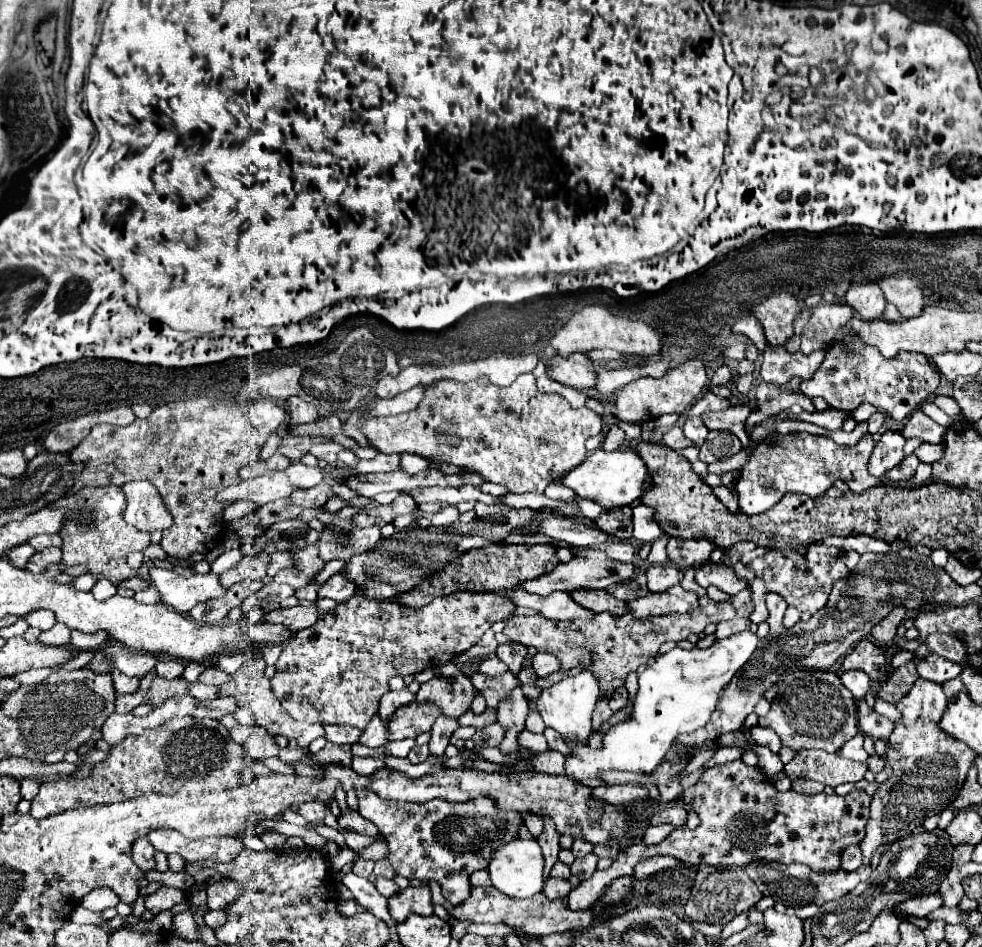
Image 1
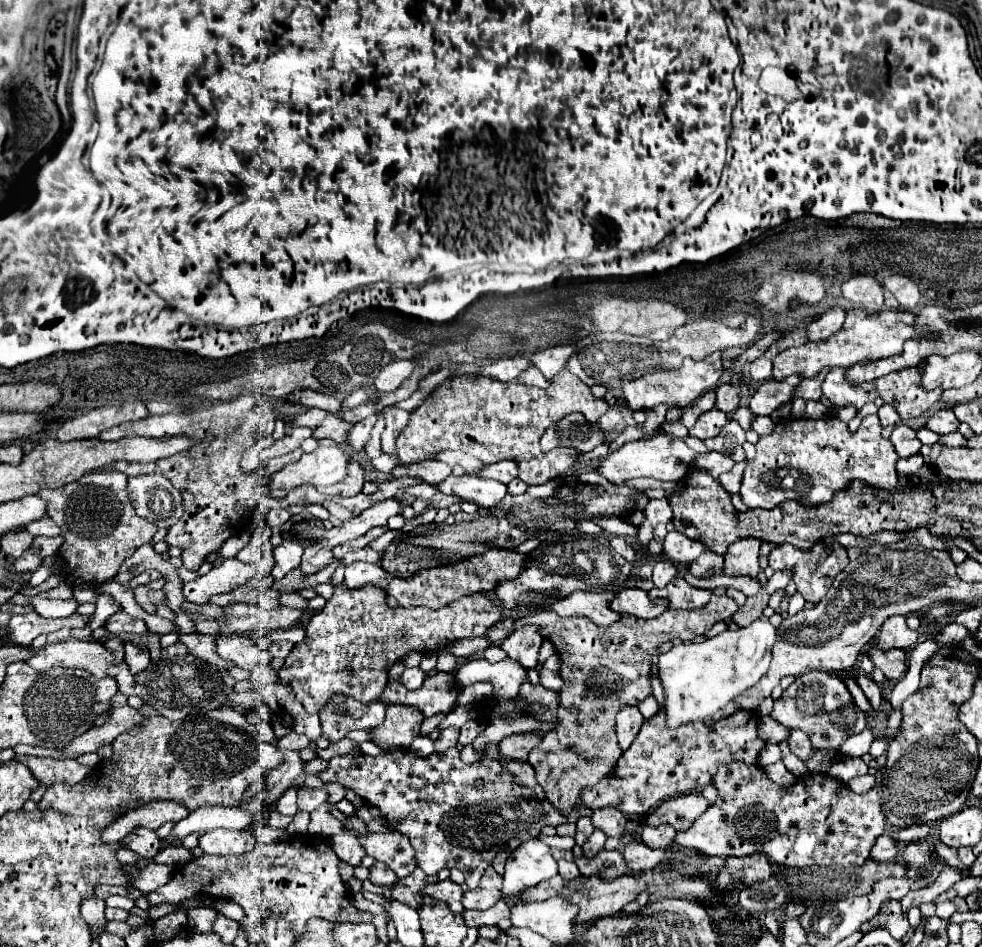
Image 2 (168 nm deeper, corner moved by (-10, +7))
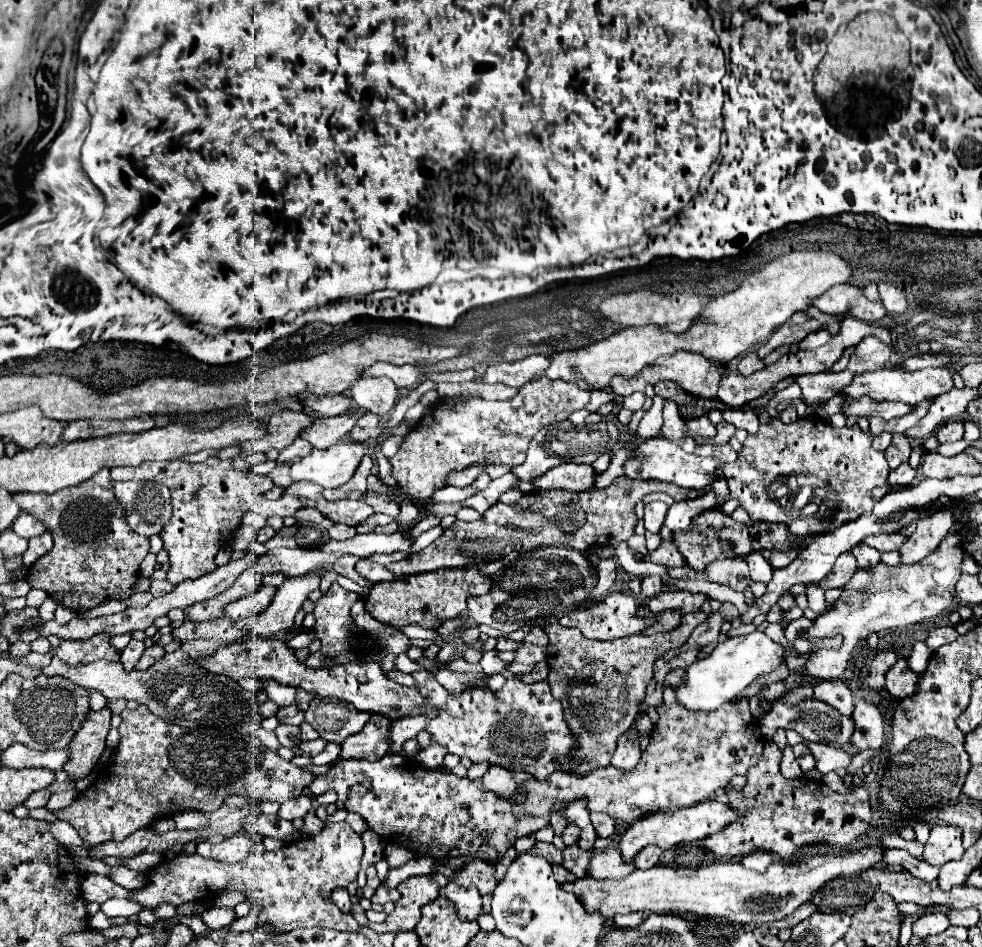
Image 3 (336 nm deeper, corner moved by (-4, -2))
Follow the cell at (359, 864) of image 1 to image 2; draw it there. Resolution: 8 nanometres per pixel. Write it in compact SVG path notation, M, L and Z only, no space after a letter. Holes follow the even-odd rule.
M375 863L371 869L369 869L369 881L375 883L375 885L393 885L397 881L397 875L383 863Z

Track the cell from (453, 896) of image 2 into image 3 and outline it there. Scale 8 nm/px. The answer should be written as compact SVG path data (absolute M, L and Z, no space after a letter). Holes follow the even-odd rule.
M449 882L445 888L441 888L441 894L455 900L455 906L457 906L461 920L477 920L479 918L479 914L481 914L481 894L477 892L475 886L463 888L463 886L457 886L455 882Z

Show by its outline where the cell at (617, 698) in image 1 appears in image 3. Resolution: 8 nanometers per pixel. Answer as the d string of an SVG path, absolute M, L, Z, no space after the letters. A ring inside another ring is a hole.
M627 736L619 738L617 750L611 758L611 766L617 770L631 770L639 762L639 756L641 756L641 750L637 744L637 736L635 738L627 738Z

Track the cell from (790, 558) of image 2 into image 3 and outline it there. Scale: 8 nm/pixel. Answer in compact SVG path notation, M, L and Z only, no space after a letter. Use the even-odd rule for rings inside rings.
M809 584L807 588L809 588L809 592L807 592L809 608L813 612L817 612L817 614L823 612L823 608L825 608L825 592L819 588L819 584Z

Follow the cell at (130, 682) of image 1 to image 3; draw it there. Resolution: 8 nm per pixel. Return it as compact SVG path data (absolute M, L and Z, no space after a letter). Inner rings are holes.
M135 638L123 648L123 652L121 652L121 664L123 664L125 672L131 672L135 668L135 664L141 658L143 650L145 650L145 644L141 640L135 640Z

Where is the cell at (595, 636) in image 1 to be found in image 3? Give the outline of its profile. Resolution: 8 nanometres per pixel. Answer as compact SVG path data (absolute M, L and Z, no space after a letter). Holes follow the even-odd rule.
M701 612L687 614L675 632L667 632L663 636L629 636L613 642L589 640L579 630L561 626L559 622L545 626L549 634L547 664L551 668L551 692L563 704L565 720L579 742L579 752L575 756L581 758L581 764L575 768L575 776L609 766L617 738L629 730L639 710L639 702L645 698L645 688L653 678L655 660L665 652L683 646L693 628L697 628L705 618L707 616Z

